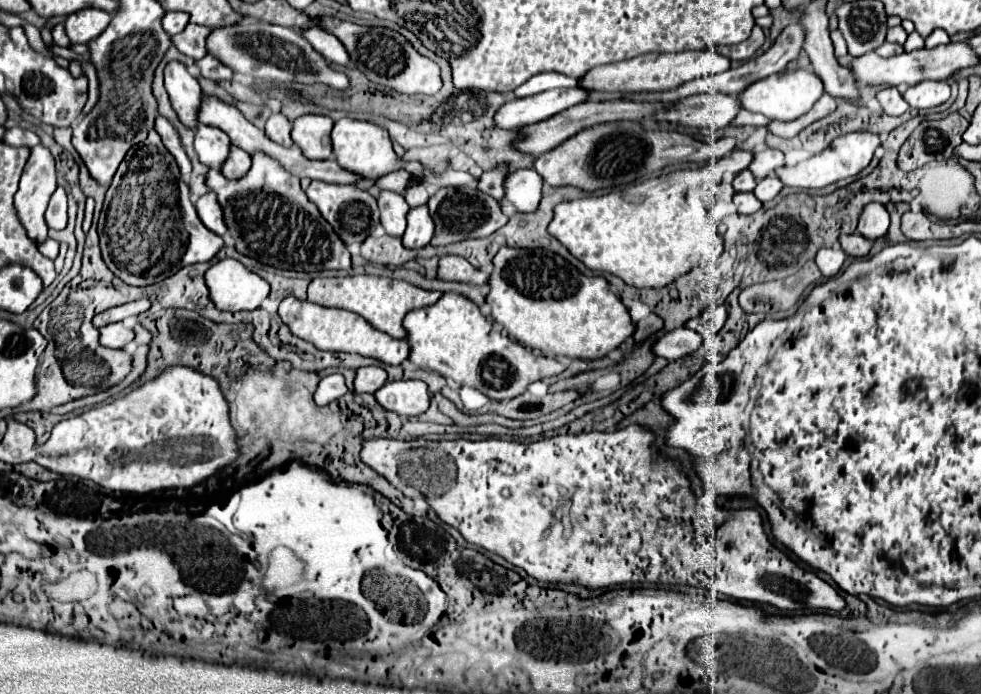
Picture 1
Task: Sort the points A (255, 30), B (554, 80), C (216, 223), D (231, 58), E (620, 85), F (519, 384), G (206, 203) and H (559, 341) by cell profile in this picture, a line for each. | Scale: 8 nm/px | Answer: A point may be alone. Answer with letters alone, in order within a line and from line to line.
A D
B
C G
E
F
H

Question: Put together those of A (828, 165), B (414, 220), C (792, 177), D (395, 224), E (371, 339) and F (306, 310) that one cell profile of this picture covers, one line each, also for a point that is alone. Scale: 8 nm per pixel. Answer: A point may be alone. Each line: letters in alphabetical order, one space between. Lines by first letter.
A C
B
D
E F

